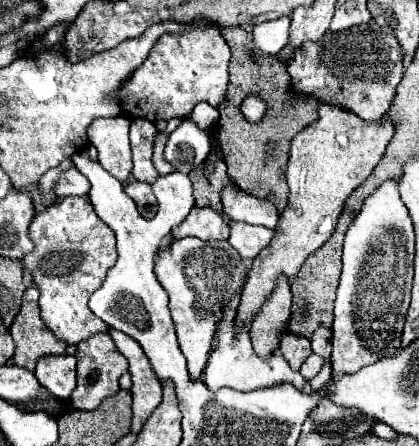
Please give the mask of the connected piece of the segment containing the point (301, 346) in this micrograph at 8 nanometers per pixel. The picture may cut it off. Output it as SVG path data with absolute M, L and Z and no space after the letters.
M289 333L283 335L279 351L287 359L287 363L291 365L291 369L295 369L295 371L299 371L299 367L303 365L303 361L313 353L311 351L311 343L305 337L289 335Z

